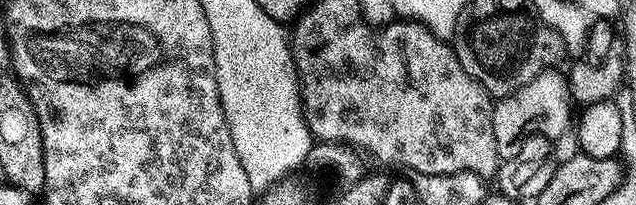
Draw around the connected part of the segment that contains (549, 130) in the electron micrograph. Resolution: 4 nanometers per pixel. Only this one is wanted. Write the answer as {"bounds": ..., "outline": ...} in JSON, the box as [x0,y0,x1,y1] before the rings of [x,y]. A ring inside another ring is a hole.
{"bounds":[492,70,572,160],"outline":[[[551,70],[542,72],[532,82],[528,82],[512,94],[494,100],[492,110],[492,134],[496,134],[496,150],[502,160],[512,158],[517,154],[519,145],[523,140],[529,140],[532,136],[542,136],[544,139],[557,142],[566,132],[566,127],[571,127],[570,108],[572,109],[572,97],[570,95],[570,82],[565,75],[561,76],[561,71]]]}

